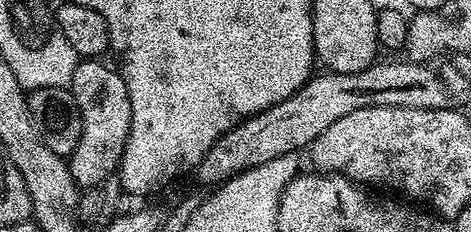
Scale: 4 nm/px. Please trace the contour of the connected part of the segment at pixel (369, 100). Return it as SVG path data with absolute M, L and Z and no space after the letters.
M399 58L391 64L375 62L356 74L326 70L321 73L323 76L311 75L306 85L294 96L289 96L266 112L258 112L255 116L241 120L232 130L225 132L210 147L208 154L204 154L202 163L196 169L198 180L202 184L217 186L244 170L264 166L264 162L272 162L272 158L301 153L301 148L302 151L309 149L310 143L320 138L320 134L324 134L328 126L368 106L396 106L416 110L446 108L451 103L450 95L441 75L437 71L433 72L430 67L429 63L411 64L409 60Z

